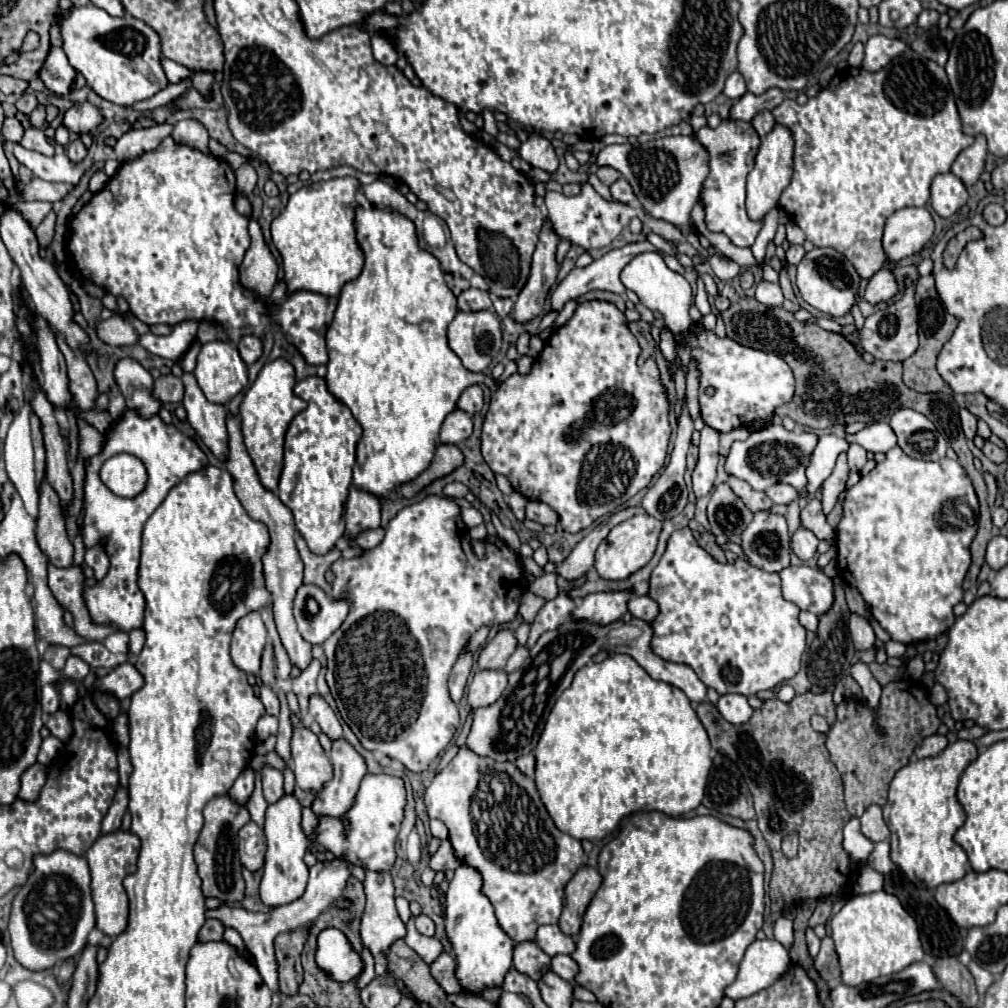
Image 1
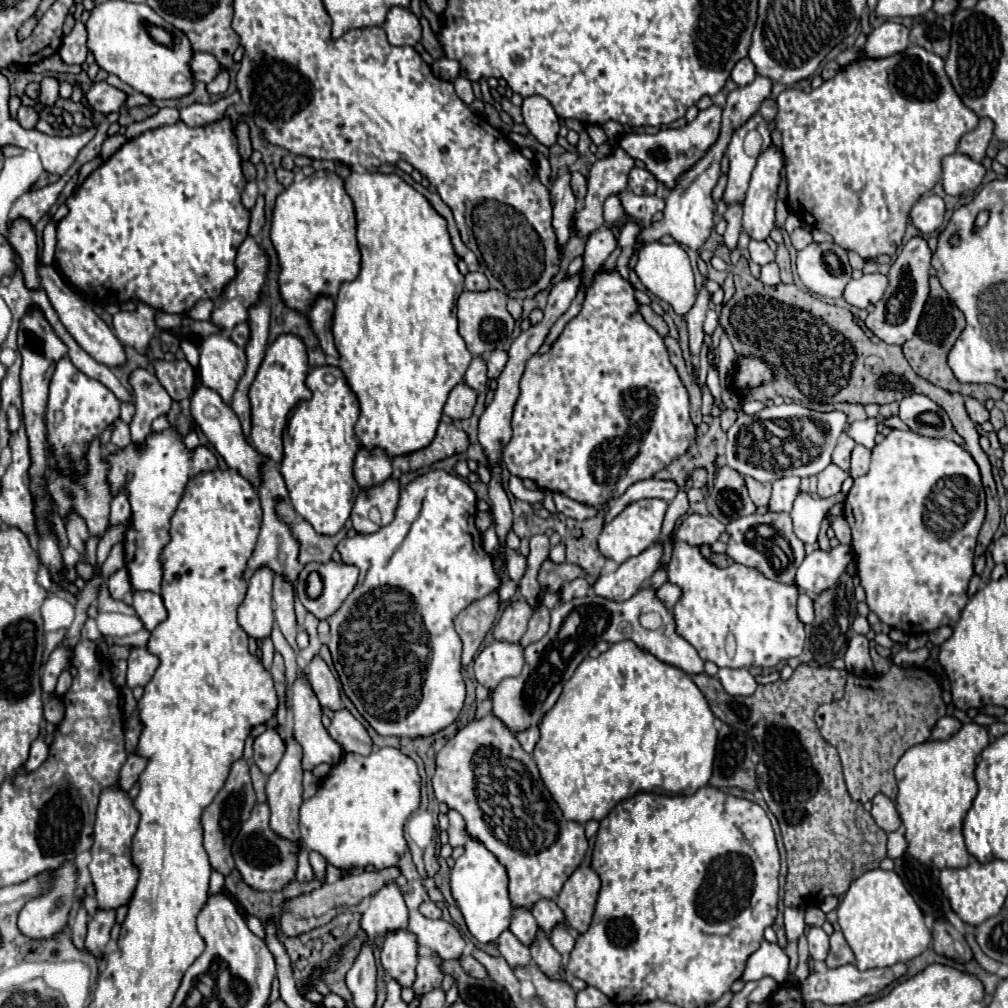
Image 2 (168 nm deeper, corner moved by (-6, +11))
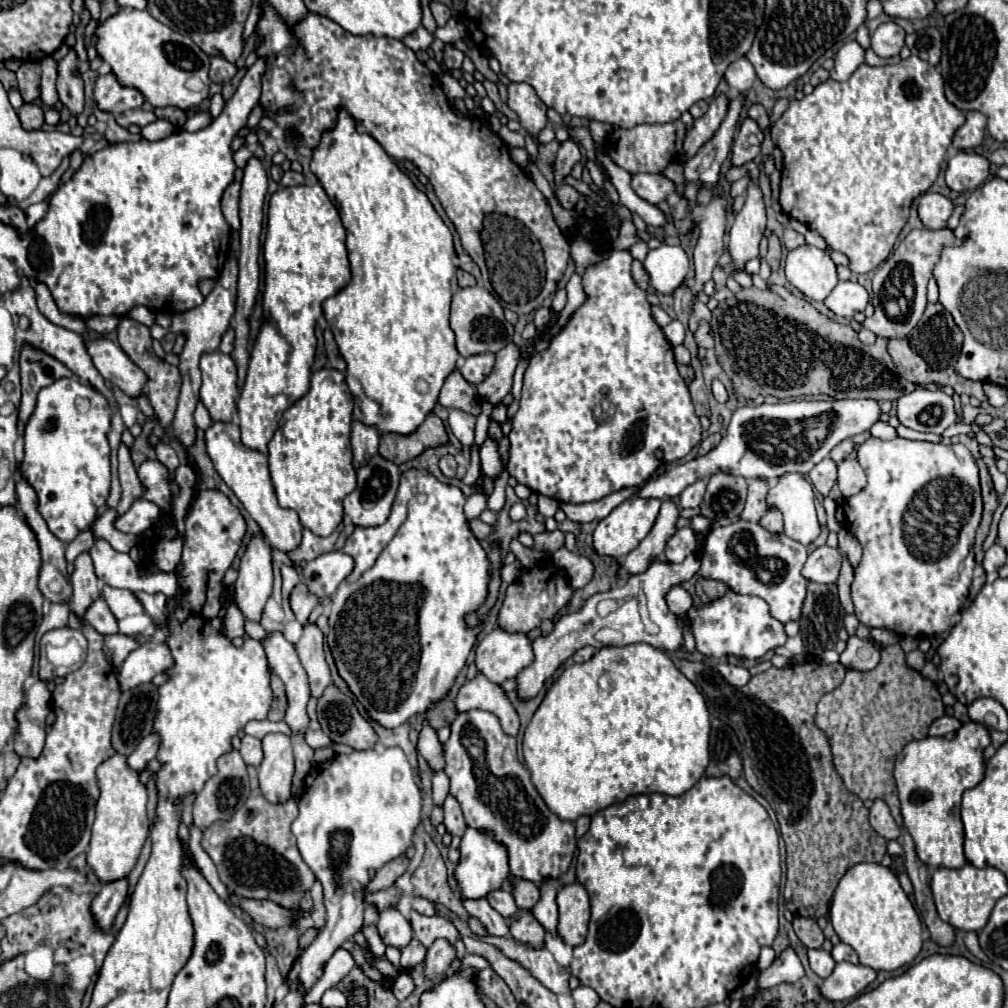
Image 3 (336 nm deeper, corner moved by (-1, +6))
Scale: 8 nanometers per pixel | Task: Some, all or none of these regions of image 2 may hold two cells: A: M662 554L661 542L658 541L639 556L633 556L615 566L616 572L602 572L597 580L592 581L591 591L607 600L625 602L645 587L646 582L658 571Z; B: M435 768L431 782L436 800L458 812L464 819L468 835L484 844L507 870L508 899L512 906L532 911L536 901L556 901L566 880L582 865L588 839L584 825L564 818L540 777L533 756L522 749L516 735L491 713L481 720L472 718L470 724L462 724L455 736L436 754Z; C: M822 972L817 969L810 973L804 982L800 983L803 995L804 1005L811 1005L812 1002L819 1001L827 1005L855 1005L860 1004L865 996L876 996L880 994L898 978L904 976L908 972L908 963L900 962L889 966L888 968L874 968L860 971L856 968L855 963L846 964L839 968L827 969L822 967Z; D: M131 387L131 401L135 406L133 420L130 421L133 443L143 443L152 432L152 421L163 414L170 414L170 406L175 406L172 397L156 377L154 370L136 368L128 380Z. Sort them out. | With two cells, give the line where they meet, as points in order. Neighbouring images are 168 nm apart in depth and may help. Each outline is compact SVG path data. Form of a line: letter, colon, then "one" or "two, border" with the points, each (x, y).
A: one
B: one
C: one
D: one

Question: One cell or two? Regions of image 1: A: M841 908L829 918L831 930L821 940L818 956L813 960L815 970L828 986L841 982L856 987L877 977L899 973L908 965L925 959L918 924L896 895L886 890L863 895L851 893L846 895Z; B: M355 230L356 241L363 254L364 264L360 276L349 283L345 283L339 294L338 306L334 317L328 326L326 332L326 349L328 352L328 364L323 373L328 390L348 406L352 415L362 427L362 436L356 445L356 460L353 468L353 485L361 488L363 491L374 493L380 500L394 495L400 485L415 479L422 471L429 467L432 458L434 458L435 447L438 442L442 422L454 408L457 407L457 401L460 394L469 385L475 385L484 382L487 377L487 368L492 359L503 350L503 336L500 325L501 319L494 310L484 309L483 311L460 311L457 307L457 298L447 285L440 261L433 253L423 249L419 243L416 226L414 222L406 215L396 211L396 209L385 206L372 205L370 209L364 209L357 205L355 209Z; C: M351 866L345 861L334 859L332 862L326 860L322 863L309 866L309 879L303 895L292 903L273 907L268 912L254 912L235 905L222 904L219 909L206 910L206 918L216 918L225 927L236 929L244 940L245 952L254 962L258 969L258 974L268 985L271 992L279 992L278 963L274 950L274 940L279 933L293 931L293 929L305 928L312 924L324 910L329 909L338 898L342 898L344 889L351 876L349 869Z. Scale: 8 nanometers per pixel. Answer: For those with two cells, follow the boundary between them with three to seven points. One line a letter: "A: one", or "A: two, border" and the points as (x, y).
A: two, border (829, 933), (834, 943), (840, 967), (841, 981)
B: two, border (458, 310), (446, 327), (447, 344), (467, 368), (472, 371), (484, 371), (486, 373)
C: one

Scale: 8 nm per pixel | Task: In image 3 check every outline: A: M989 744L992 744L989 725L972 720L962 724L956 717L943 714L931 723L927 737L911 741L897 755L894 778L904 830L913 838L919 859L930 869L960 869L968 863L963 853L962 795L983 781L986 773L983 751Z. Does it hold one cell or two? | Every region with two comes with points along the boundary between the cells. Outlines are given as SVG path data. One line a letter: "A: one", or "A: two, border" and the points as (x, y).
A: two, border (962, 724), (954, 733), (949, 735), (928, 736)

